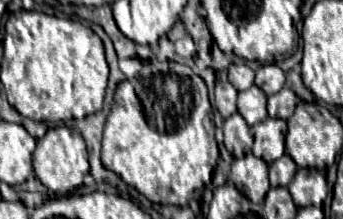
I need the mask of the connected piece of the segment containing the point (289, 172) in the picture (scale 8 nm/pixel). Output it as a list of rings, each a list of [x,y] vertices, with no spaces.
[[[283,154],[277,162],[269,164],[271,186],[289,186],[295,172],[297,172],[297,164],[293,162],[293,158],[289,158],[289,154]]]

